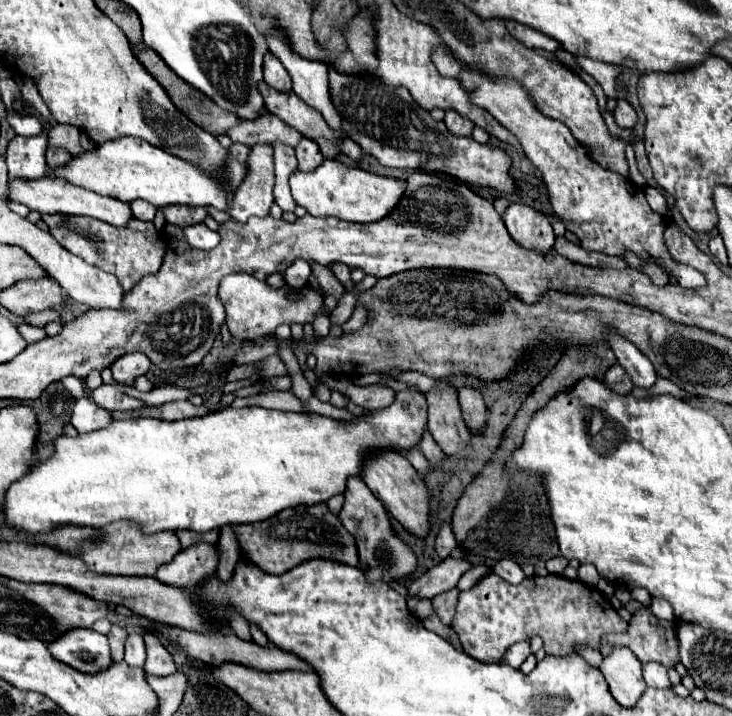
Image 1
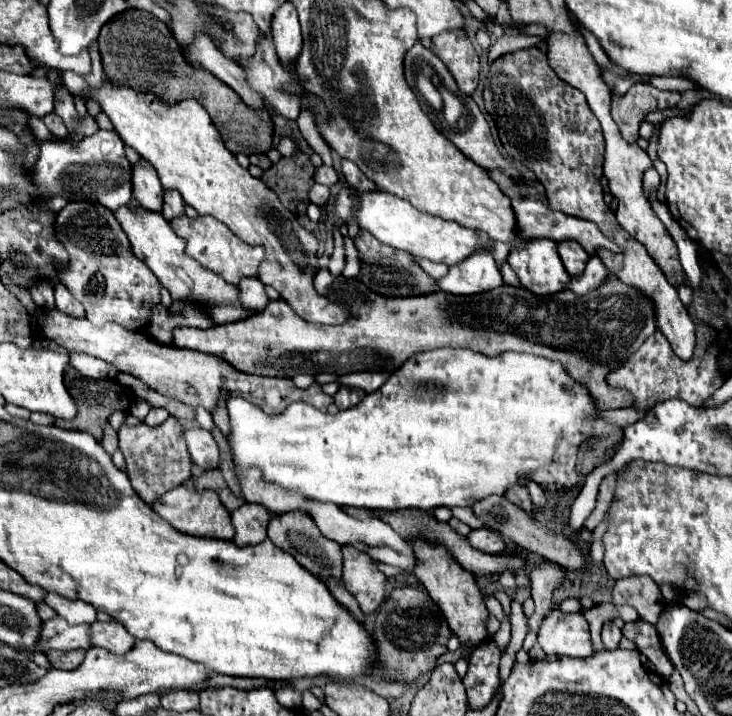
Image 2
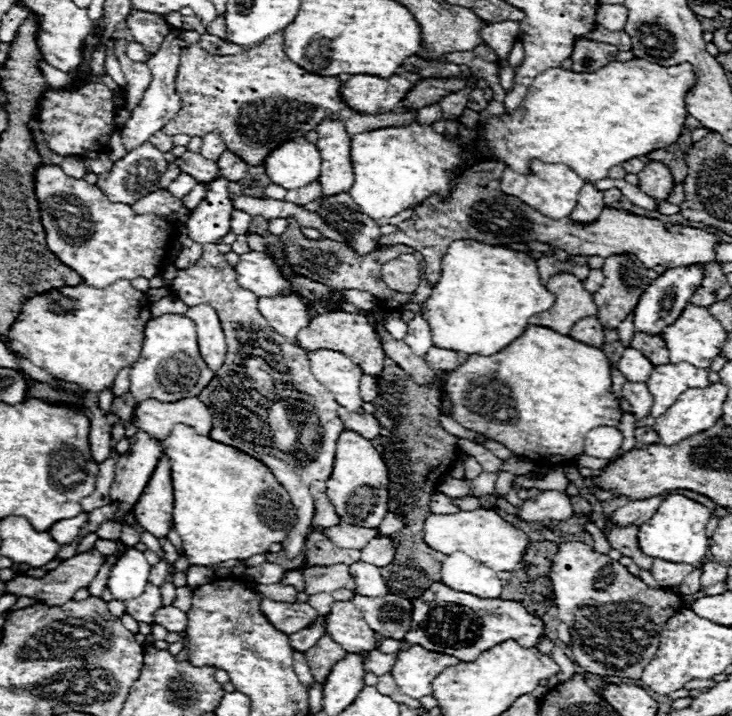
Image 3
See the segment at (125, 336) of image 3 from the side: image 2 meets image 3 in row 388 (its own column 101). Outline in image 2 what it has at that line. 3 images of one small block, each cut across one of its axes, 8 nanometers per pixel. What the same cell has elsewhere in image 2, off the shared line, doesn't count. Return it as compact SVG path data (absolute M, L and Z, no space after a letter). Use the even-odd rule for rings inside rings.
M104 80L90 96L102 104L120 138L158 170L164 188L176 188L184 202L200 216L214 216L242 242L264 246L266 256L260 264L258 278L272 286L300 318L316 324L344 324L350 318L348 308L330 302L314 288L318 238L296 222L296 216L280 204L278 196L260 178L252 178L236 162L236 156L224 146L208 112L196 100L162 106L154 96L134 92L132 88L118 88L110 80Z

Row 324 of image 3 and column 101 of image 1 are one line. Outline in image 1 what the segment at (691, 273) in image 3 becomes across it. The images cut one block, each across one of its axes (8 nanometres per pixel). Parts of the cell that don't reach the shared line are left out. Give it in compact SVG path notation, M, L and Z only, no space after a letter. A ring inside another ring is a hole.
M72 630L72 634L64 634L60 642L52 642L48 650L54 658L60 658L60 662L86 674L100 672L112 664L108 638L96 630Z

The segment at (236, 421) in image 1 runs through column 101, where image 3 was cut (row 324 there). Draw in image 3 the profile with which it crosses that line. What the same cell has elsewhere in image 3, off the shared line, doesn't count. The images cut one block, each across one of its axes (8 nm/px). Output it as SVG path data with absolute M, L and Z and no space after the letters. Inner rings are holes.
M458 240L448 246L442 258L442 276L434 284L430 298L422 306L408 303L401 305L399 310L416 312L424 308L424 316L432 330L432 342L438 348L464 352L468 356L492 356L522 336L528 318L550 310L554 300L554 294L540 282L532 256L502 246Z

